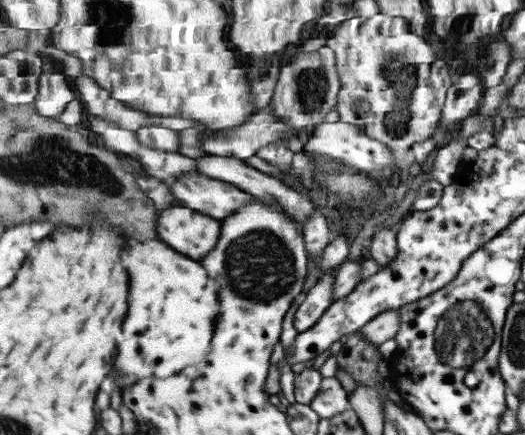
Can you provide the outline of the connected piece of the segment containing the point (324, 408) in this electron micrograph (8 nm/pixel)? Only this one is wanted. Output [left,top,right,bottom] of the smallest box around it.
[310,376,353,419]

